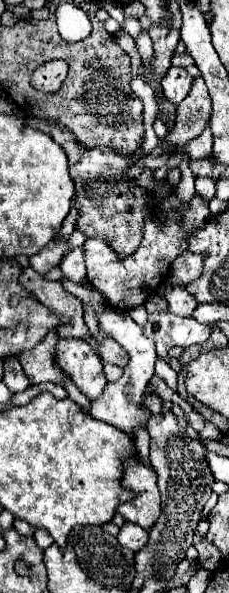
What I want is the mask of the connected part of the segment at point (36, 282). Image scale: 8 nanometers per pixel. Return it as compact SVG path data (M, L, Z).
M31 266L23 270L21 284L39 298L41 304L45 304L49 310L55 312L59 318L57 334L59 338L79 338L85 340L89 334L89 328L83 322L83 304L77 296L65 292L61 282L45 280L39 272L35 272Z

